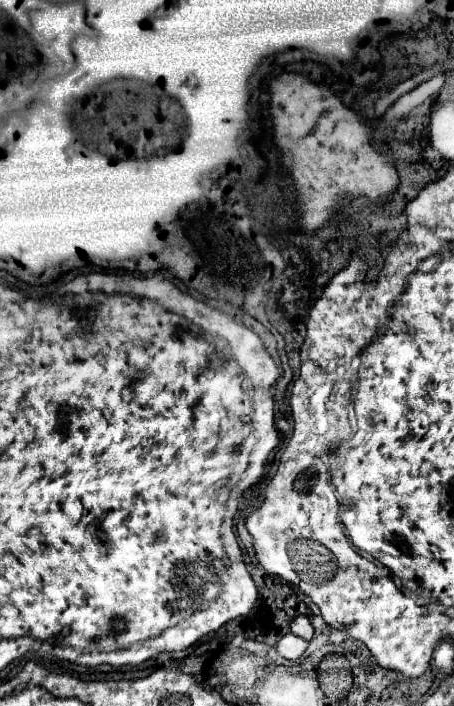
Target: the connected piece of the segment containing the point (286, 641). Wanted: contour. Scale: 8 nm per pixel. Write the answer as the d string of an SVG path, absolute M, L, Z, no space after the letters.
M287 634L287 636L283 636L279 642L277 642L277 652L283 656L283 658L287 658L287 660L297 660L305 650L307 650L307 646L309 646L309 642L307 640L303 640L303 638L299 638L299 636L295 636L295 634Z

